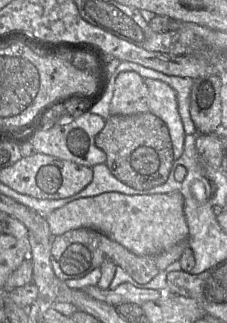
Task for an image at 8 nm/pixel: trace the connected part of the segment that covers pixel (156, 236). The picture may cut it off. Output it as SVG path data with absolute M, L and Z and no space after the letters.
M117 192L80 198L54 210L46 217L51 234L56 237L68 231L86 228L100 232L137 256L152 256L187 239L188 225L184 214L184 197L179 192L154 195L125 195Z

